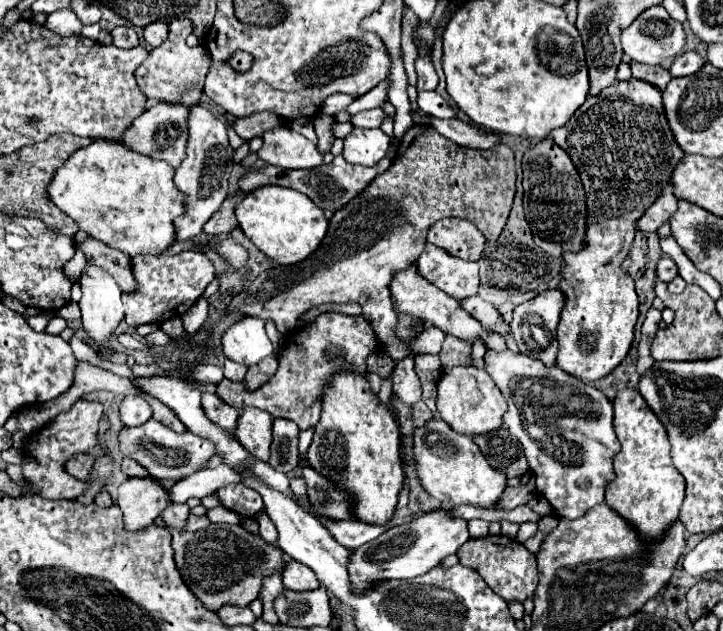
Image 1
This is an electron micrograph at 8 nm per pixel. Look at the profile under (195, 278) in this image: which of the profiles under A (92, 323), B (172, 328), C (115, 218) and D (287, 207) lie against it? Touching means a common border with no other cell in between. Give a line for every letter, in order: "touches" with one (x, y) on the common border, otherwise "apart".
A: touches (122, 305)
B: touches (169, 319)
C: touches (147, 253)
D: apart

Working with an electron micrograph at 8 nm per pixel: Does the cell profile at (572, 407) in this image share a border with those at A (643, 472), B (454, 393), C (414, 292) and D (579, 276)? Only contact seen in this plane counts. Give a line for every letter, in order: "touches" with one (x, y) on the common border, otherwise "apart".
A: touches (613, 477)
B: touches (500, 393)
C: touches (497, 351)
D: touches (573, 375)

